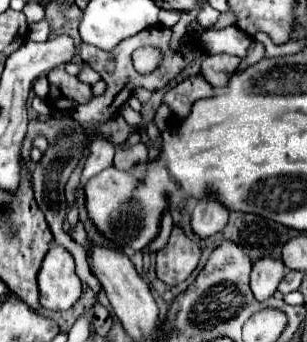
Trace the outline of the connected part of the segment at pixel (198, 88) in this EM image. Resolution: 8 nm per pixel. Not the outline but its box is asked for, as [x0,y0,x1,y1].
[163,77,215,115]

